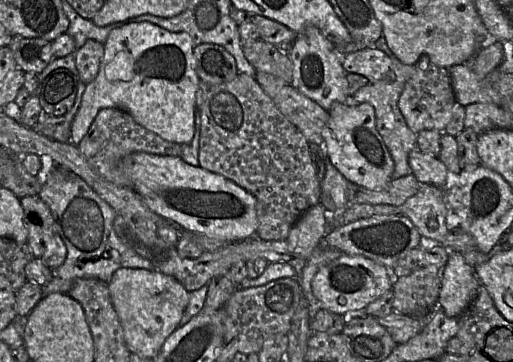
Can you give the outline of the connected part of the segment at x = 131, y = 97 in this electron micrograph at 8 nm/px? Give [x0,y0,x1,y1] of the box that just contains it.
[70,21,200,145]

